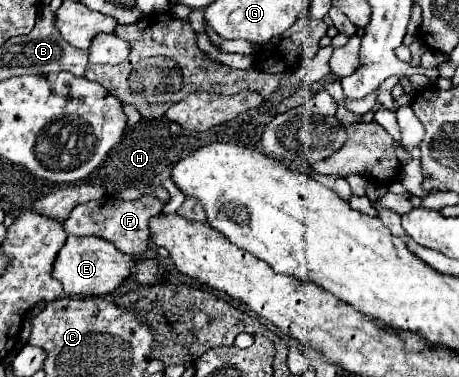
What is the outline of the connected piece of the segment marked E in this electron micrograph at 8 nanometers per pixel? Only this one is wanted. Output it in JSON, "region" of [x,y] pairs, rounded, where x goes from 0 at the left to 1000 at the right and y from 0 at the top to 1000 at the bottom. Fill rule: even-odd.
{"region":[[[148,626],[139,658],[131,658],[118,700],[113,732],[135,748],[139,775],[153,785],[227,785],[253,759],[292,737],[301,753],[336,753],[357,727],[357,711],[340,690],[292,690],[288,679],[248,658],[248,647],[218,637],[214,626]]]}

